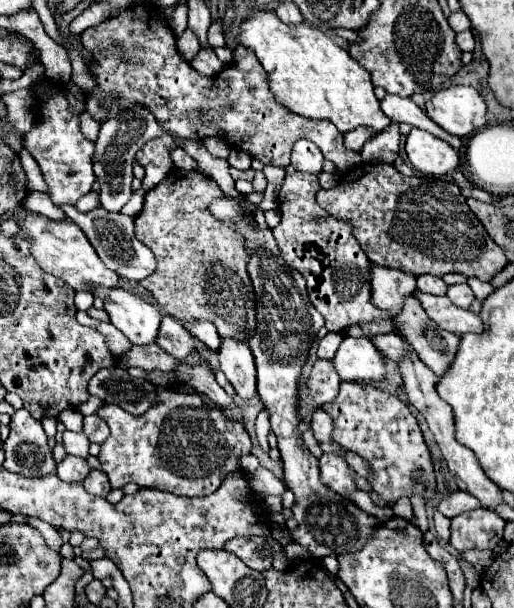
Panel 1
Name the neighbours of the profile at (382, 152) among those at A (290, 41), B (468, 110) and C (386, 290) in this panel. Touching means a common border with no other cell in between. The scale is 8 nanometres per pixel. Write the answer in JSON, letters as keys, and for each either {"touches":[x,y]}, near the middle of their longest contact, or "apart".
{"A":{"touches":[385,127]},"B":"apart","C":"apart"}

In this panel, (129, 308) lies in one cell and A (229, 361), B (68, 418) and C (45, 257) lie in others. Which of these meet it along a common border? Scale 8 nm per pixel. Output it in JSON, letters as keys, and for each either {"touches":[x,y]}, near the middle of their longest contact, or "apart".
{"A":"apart","B":"apart","C":{"touches":[102,286]}}

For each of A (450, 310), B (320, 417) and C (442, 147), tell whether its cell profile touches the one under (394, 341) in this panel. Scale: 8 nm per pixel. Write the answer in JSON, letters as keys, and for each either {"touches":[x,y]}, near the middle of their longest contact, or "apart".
{"A":"apart","B":"apart","C":"apart"}

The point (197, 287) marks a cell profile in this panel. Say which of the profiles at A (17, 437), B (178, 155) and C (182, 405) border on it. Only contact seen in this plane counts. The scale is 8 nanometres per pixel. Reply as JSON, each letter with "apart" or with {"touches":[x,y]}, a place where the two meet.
{"A":"apart","B":{"touches":[184,168]},"C":"apart"}

